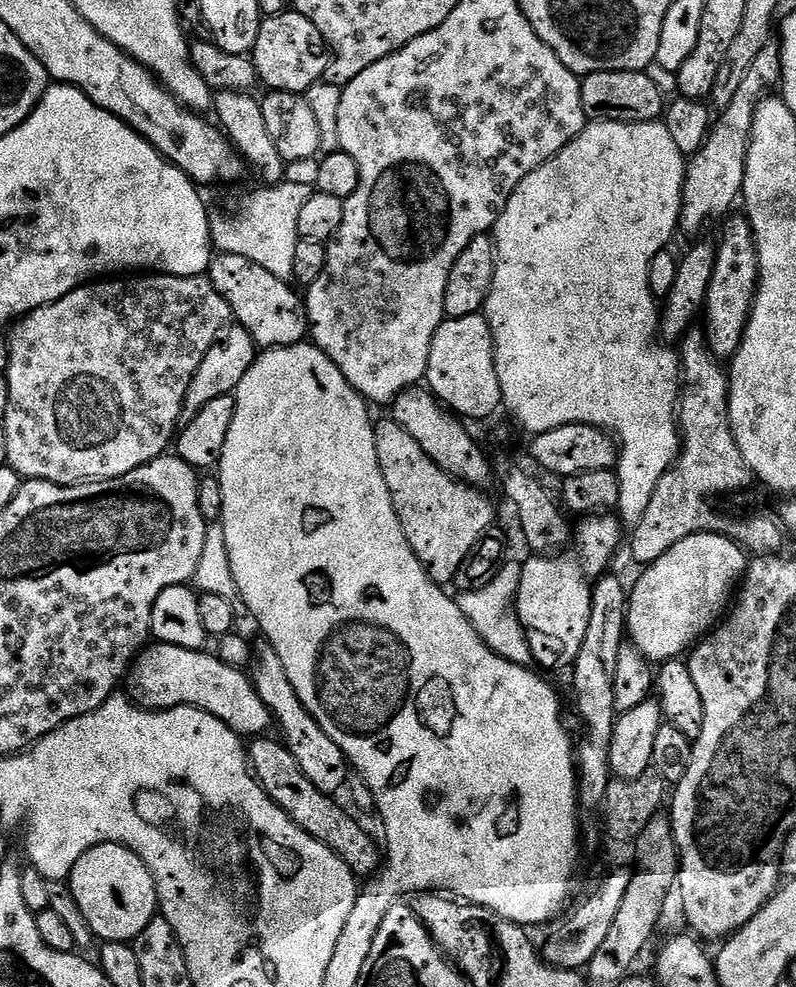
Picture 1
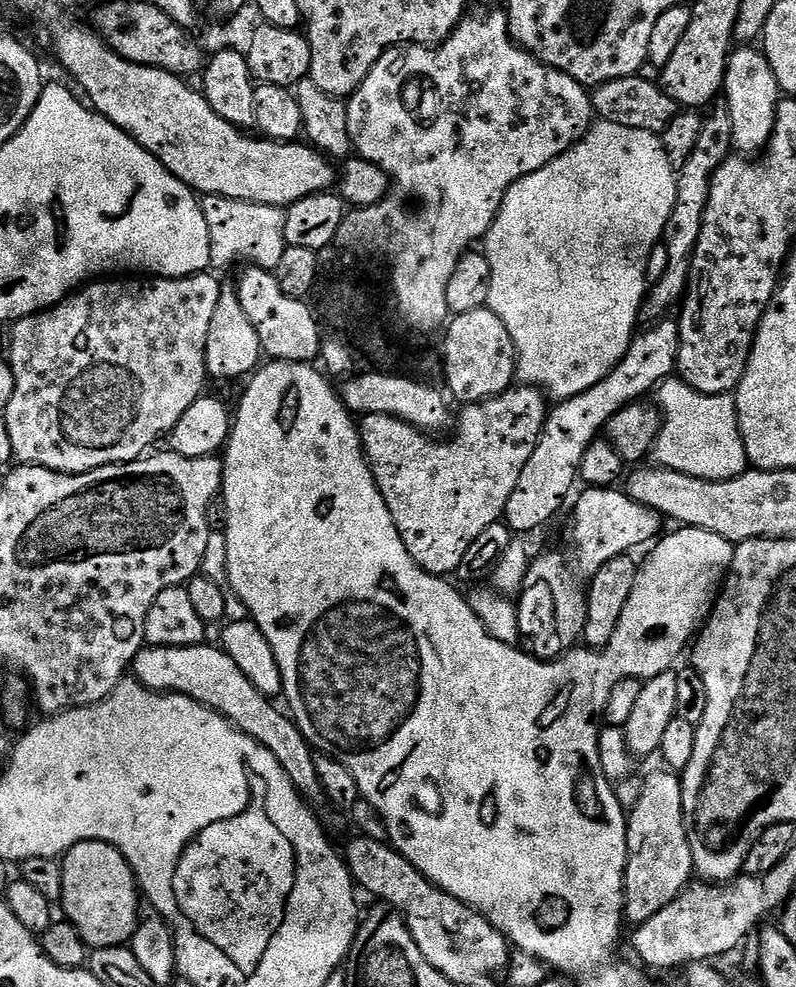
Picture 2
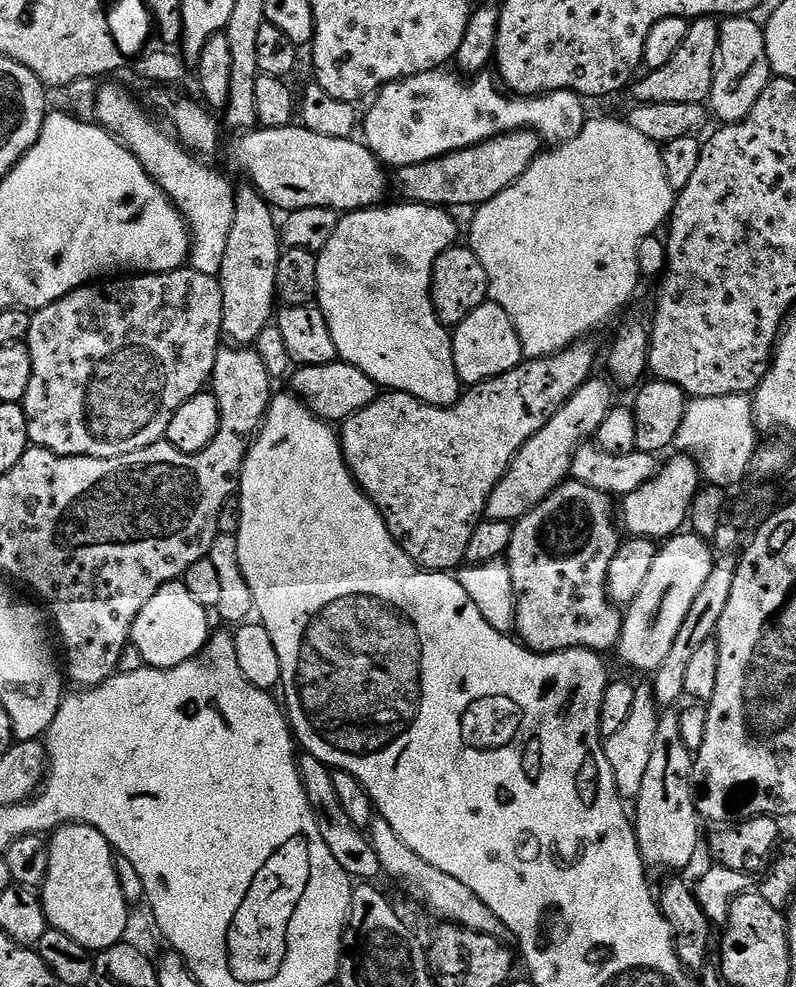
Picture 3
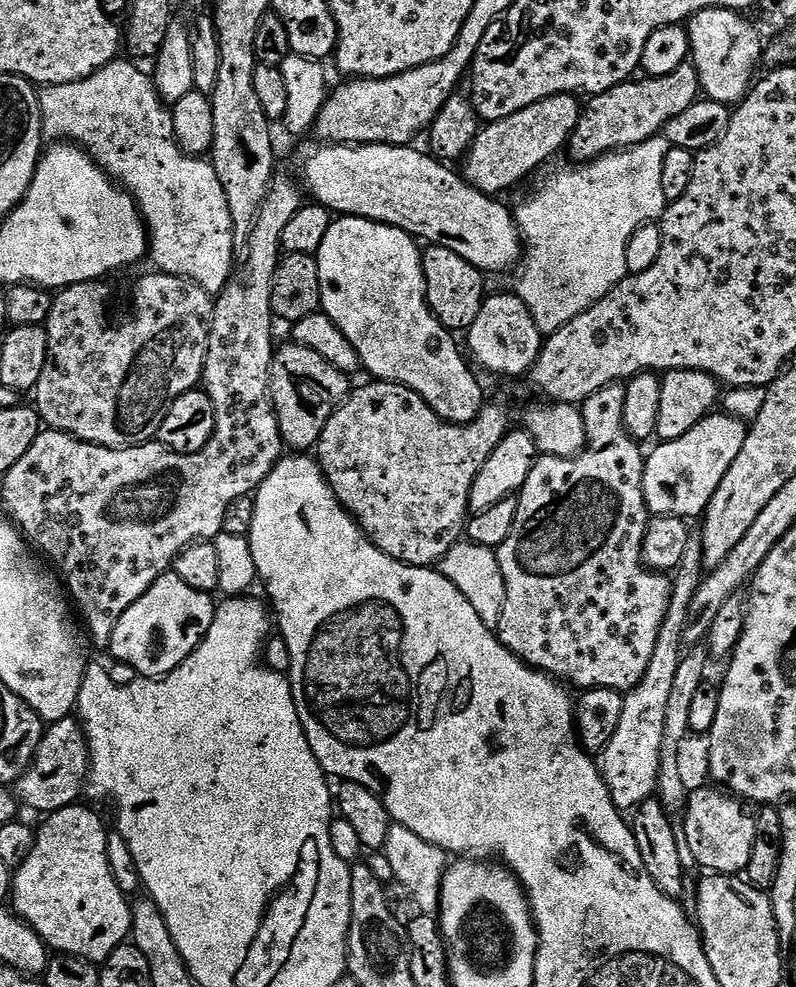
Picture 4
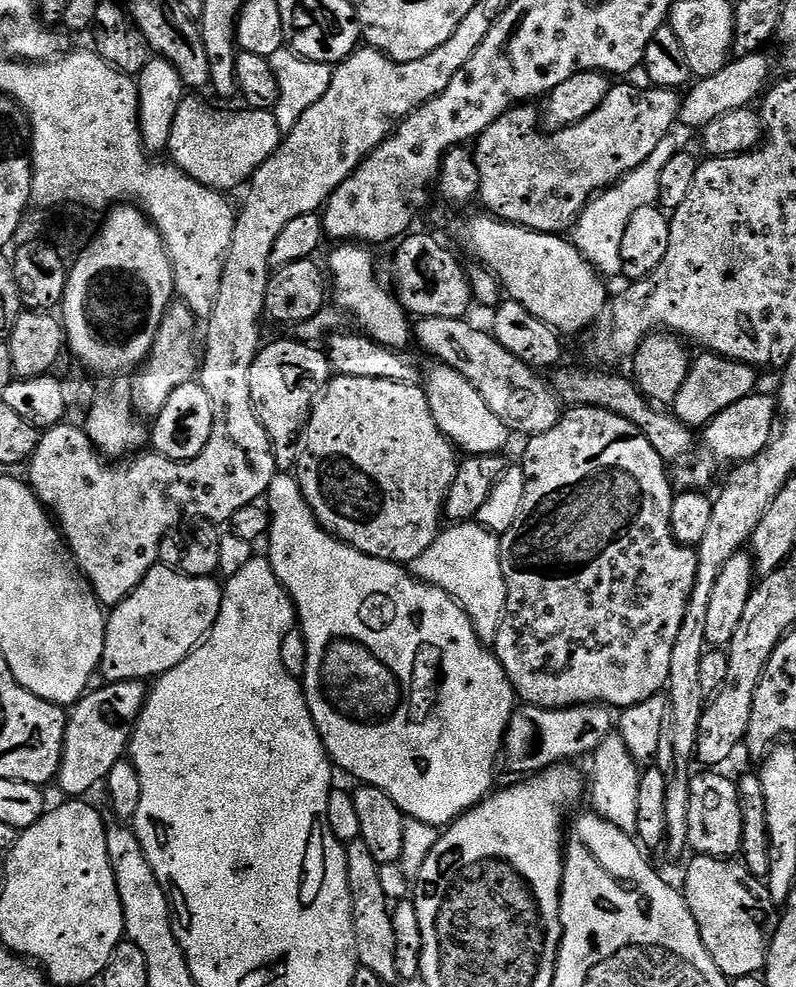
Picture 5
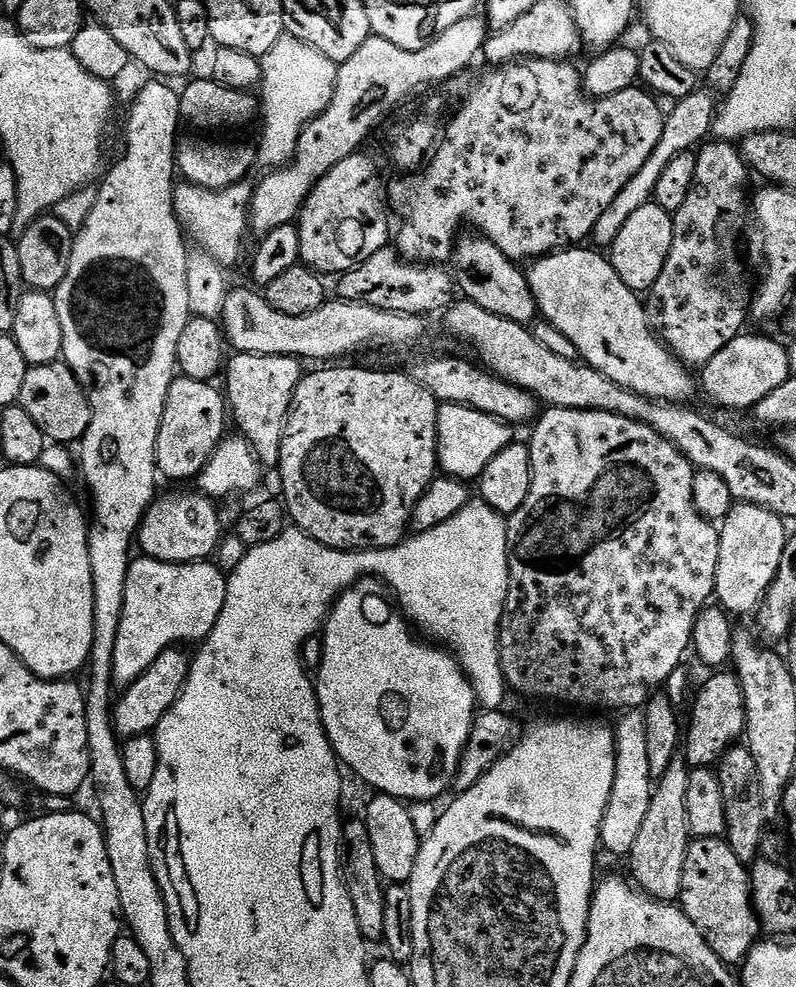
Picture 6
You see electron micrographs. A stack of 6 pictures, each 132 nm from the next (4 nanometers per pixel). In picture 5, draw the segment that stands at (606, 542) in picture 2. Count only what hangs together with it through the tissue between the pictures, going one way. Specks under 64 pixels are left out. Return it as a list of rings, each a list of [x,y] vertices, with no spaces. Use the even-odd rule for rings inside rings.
[[[753,394],[742,398],[742,402],[734,402],[722,414],[715,416],[703,429],[704,453],[700,460],[693,464],[684,462],[675,469],[674,480],[684,490],[704,490],[709,486],[712,475],[716,472],[716,464],[728,464],[731,460],[735,462],[747,462],[753,460],[762,450],[768,448],[768,443],[774,438],[774,429],[778,424],[778,404],[773,397]]]

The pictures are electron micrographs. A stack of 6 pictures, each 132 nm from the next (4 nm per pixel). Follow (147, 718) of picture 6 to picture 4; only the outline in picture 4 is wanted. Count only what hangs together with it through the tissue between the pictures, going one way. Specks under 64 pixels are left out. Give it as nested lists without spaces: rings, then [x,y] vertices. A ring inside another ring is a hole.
[[[69,718],[49,723],[32,764],[14,785],[15,795],[23,807],[25,804],[43,814],[57,812],[77,803],[83,792],[85,795],[89,767],[88,737],[80,727],[79,719]]]

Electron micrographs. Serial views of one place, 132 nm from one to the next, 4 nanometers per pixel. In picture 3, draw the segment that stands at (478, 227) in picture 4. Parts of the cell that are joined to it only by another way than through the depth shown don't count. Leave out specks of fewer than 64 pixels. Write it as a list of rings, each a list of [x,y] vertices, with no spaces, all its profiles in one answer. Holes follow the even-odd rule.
[[[303,126],[260,128],[248,130],[232,144],[232,164],[240,172],[248,172],[251,187],[268,199],[273,209],[287,214],[310,206],[322,206],[338,214],[375,208],[381,203],[384,191],[389,191],[390,180],[385,169],[367,144],[356,138],[328,138],[314,134]]]

